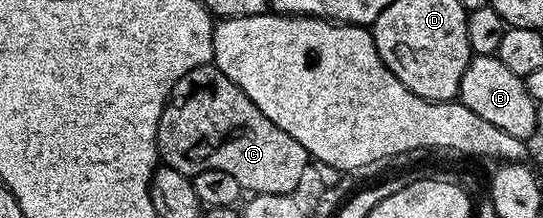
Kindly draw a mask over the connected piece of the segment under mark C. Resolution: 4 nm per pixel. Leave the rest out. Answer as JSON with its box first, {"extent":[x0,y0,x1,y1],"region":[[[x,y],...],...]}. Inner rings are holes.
{"extent":[157,62,311,196],"region":[[[210,62],[183,74],[179,82],[169,95],[169,101],[165,104],[163,114],[159,118],[157,127],[157,155],[160,163],[166,168],[179,170],[179,174],[193,177],[203,170],[223,170],[232,174],[242,190],[249,194],[275,194],[276,196],[287,196],[296,193],[301,179],[305,176],[305,167],[311,164],[311,157],[287,130],[279,130],[227,74],[218,70],[217,65]]]}

